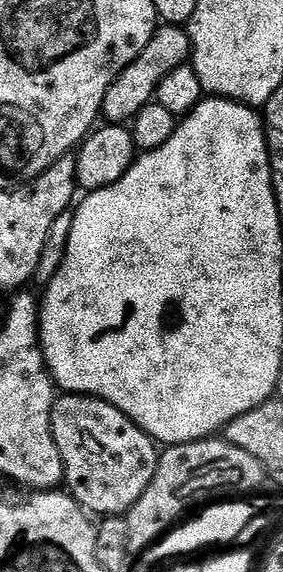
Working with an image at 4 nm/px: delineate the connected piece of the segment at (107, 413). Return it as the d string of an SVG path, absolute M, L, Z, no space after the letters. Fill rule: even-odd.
M61 393L52 406L52 435L62 456L67 493L93 515L127 515L156 471L157 443L134 420L101 398Z

